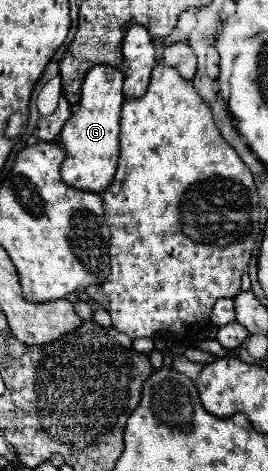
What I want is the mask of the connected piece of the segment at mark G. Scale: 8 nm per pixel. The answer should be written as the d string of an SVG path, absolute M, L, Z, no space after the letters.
M94 66L82 84L80 104L74 108L68 124L64 124L60 134L60 144L66 150L66 160L62 164L62 180L78 190L102 194L114 178L118 168L118 136L120 136L120 110L124 102L122 94L124 74L112 66Z

